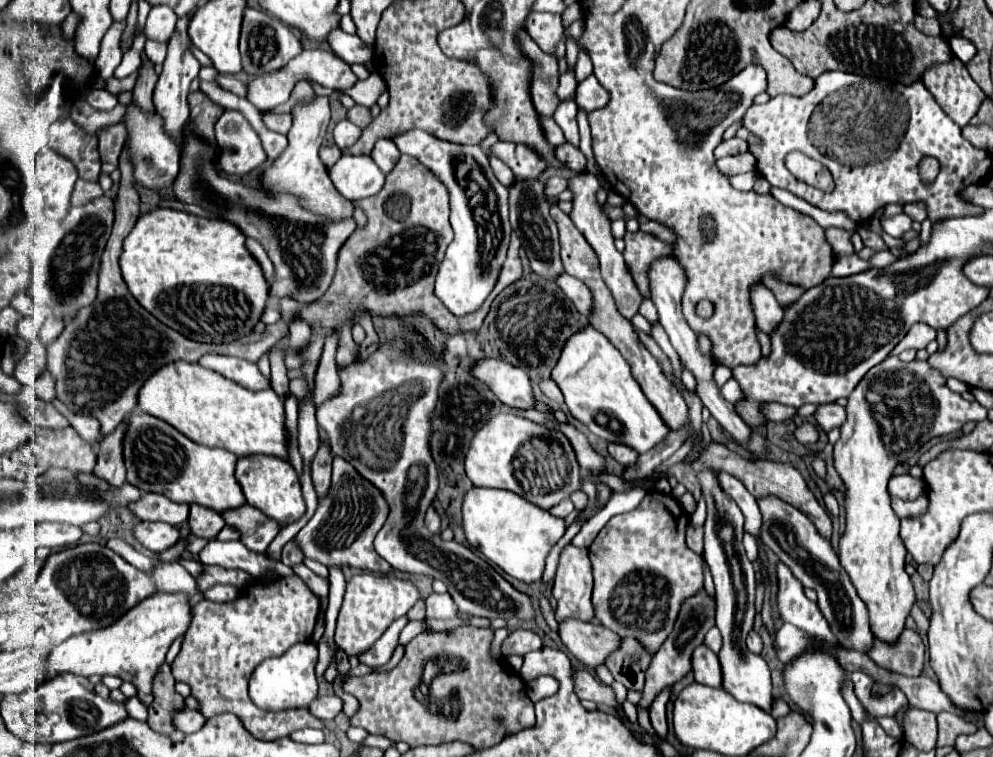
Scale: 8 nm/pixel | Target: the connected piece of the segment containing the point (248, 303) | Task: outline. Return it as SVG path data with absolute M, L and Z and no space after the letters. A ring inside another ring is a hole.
M158 207L138 217L134 229L124 239L120 253L122 277L132 297L158 321L170 329L206 343L224 343L228 339L240 339L252 331L260 321L268 299L268 283L260 265L244 247L246 237L236 225L218 219L202 219L186 215L184 211Z

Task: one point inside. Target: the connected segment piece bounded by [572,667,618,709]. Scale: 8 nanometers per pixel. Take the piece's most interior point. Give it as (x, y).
(586, 687)

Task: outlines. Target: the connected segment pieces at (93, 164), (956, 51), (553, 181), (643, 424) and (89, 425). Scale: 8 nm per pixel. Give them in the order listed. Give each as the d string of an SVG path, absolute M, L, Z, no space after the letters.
M62 117L48 129L48 145L58 153L68 157L76 169L80 179L98 181L100 175L100 155L98 155L98 139L78 127L70 117Z
M952 36L949 39L949 45L952 55L957 57L962 63L968 63L974 57L974 53L976 53L976 47L968 39L964 39L964 37Z
M554 176L547 180L545 194L550 197L551 205L557 205L558 199L556 197L567 188L568 182L565 178Z
M586 325L564 343L550 375L560 387L572 417L584 423L596 437L626 443L638 453L644 453L668 435L668 427L642 395L626 359L592 325Z
M54 399L54 407L60 411L60 413L64 413L64 417L70 421L70 425L76 429L76 433L84 439L84 441L88 441L90 445L94 445L96 441L98 441L98 421L96 419L90 419L90 417L86 417L86 415L70 415L68 411L66 411L66 407L62 407L62 403L58 403L58 399Z

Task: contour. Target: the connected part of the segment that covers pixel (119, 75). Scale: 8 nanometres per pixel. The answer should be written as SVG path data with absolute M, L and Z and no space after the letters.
M143 30L141 34L133 40L133 45L127 51L129 53L123 55L123 60L114 71L114 77L117 79L123 79L139 69L142 62L140 52L144 50L145 42L146 36Z

